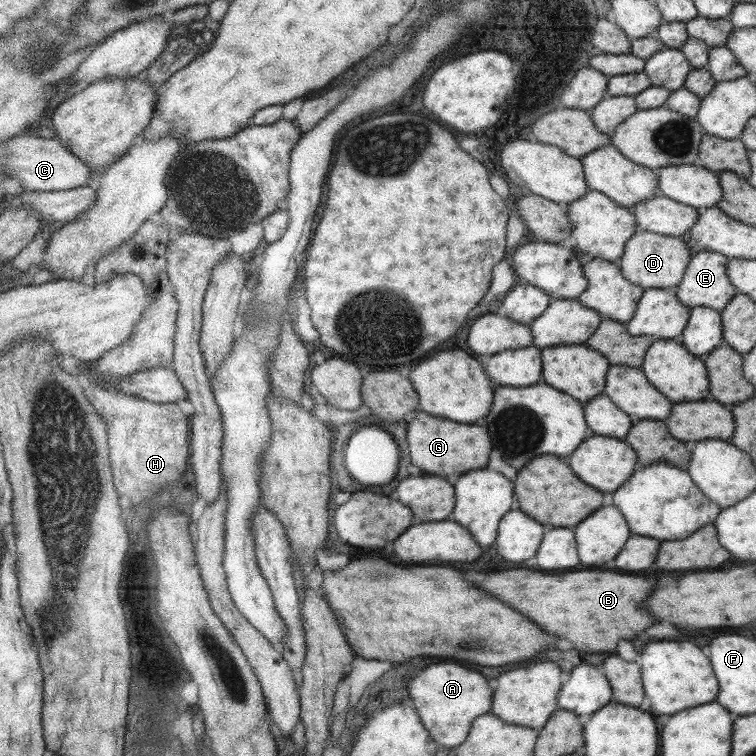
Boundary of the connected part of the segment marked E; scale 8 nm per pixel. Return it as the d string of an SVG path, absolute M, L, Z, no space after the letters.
M713 251L692 254L683 278L675 287L675 296L683 304L707 306L721 312L737 292L726 274L728 258Z

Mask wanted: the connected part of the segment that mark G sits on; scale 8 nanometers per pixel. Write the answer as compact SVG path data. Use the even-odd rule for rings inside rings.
M417 412L417 416L407 426L407 448L409 448L411 464L419 466L429 474L451 476L451 474L463 474L475 468L485 468L493 446L485 426L459 424L459 422Z

